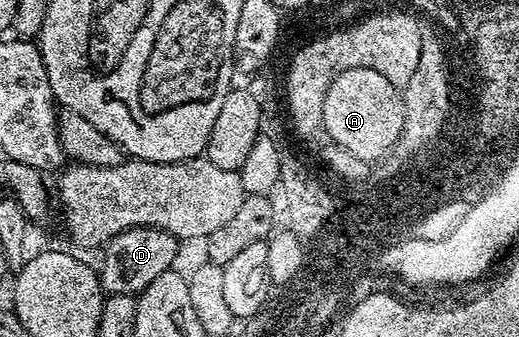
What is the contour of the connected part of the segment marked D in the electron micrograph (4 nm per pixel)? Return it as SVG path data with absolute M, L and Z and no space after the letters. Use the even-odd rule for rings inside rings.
M128 228L108 241L104 265L98 268L101 289L108 294L139 294L158 274L169 271L182 247L181 241L161 228Z

